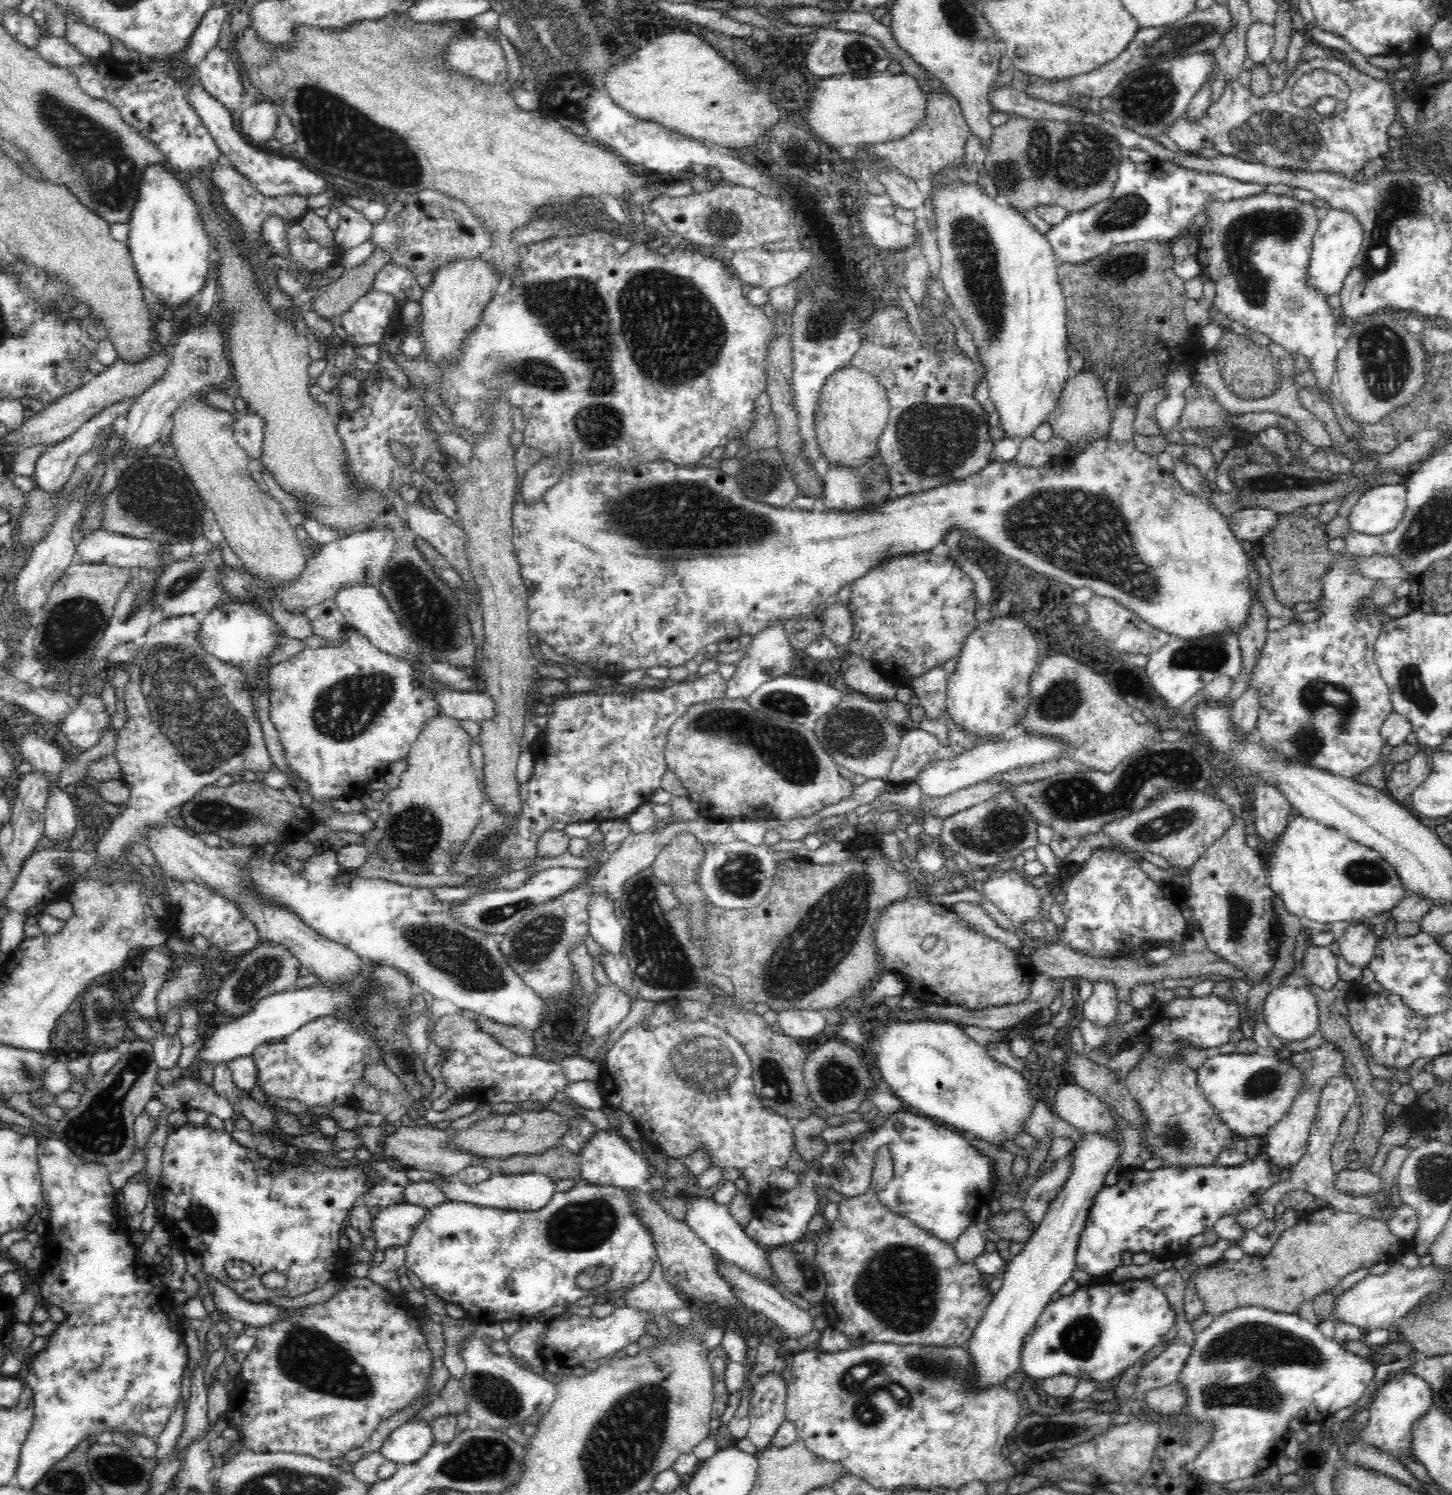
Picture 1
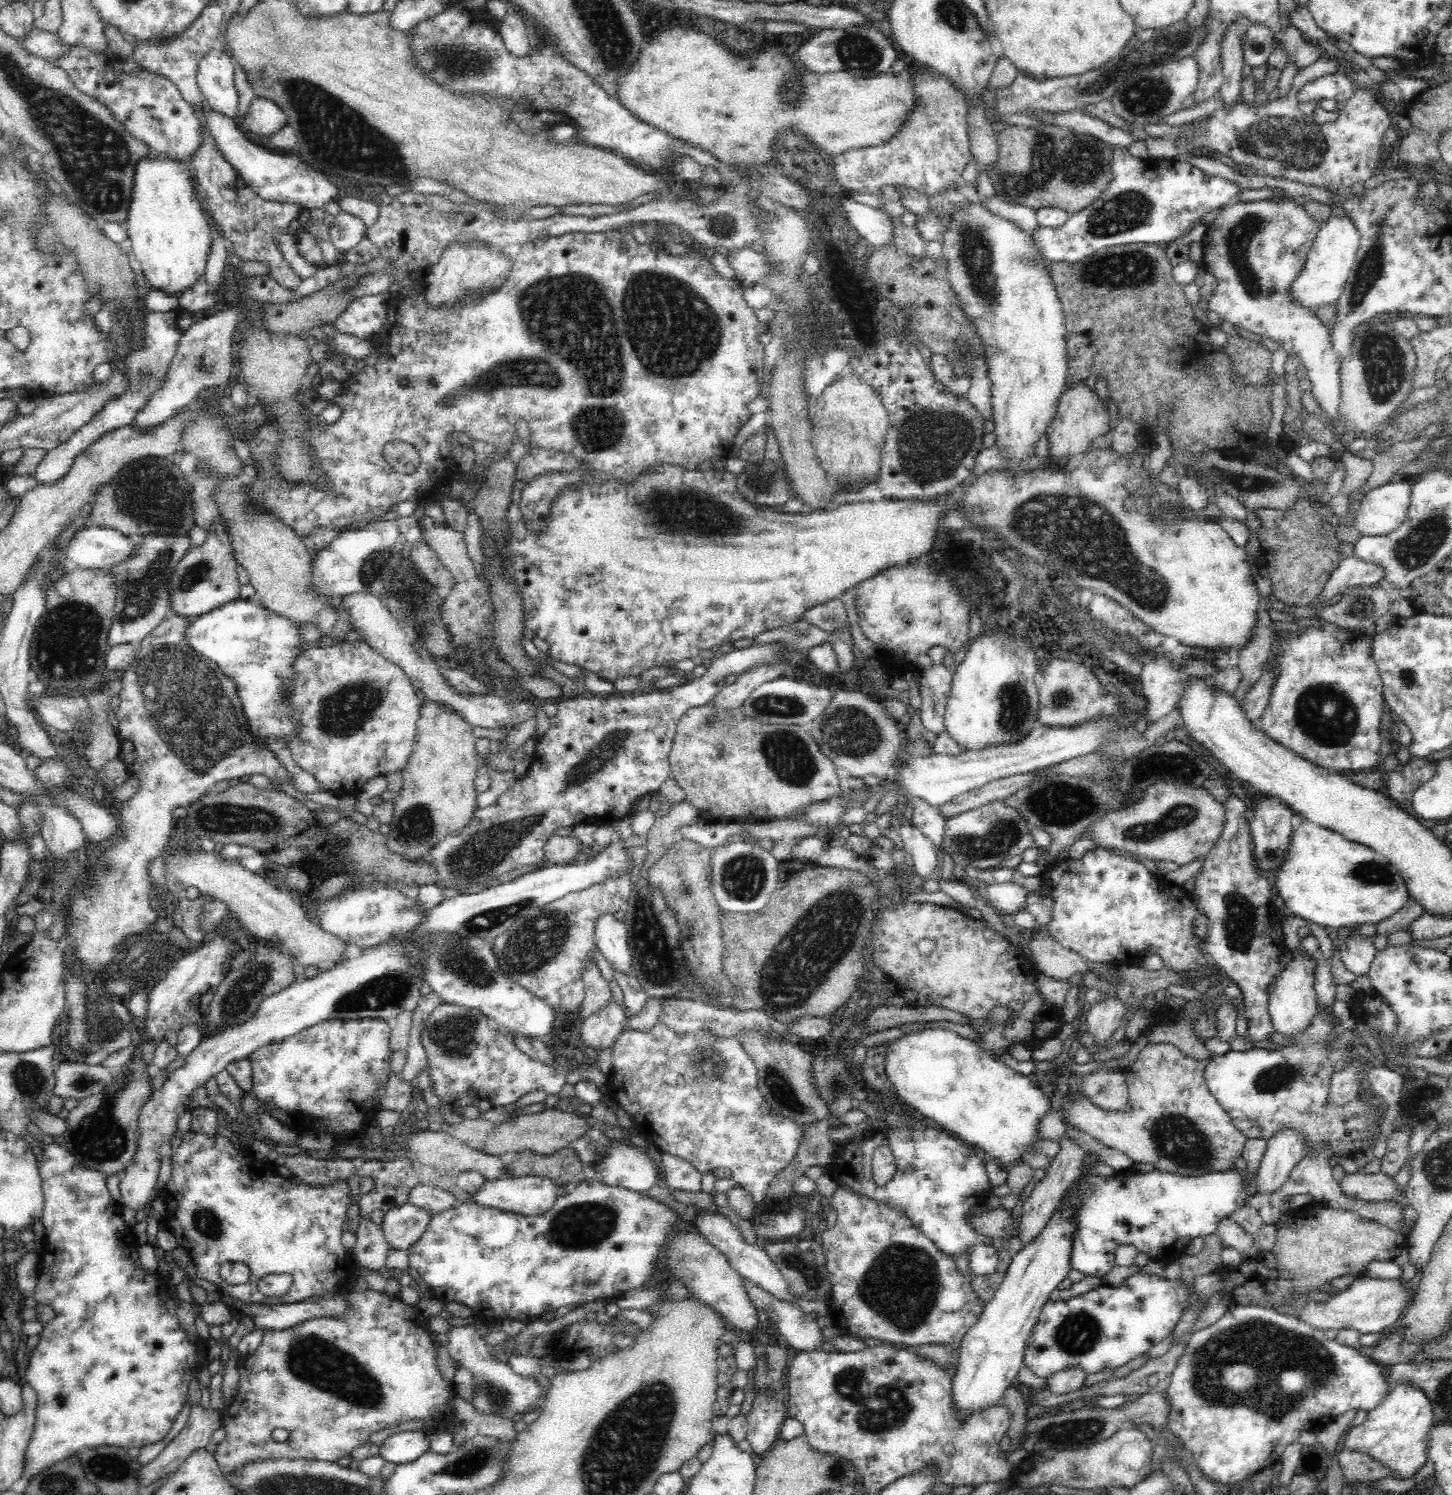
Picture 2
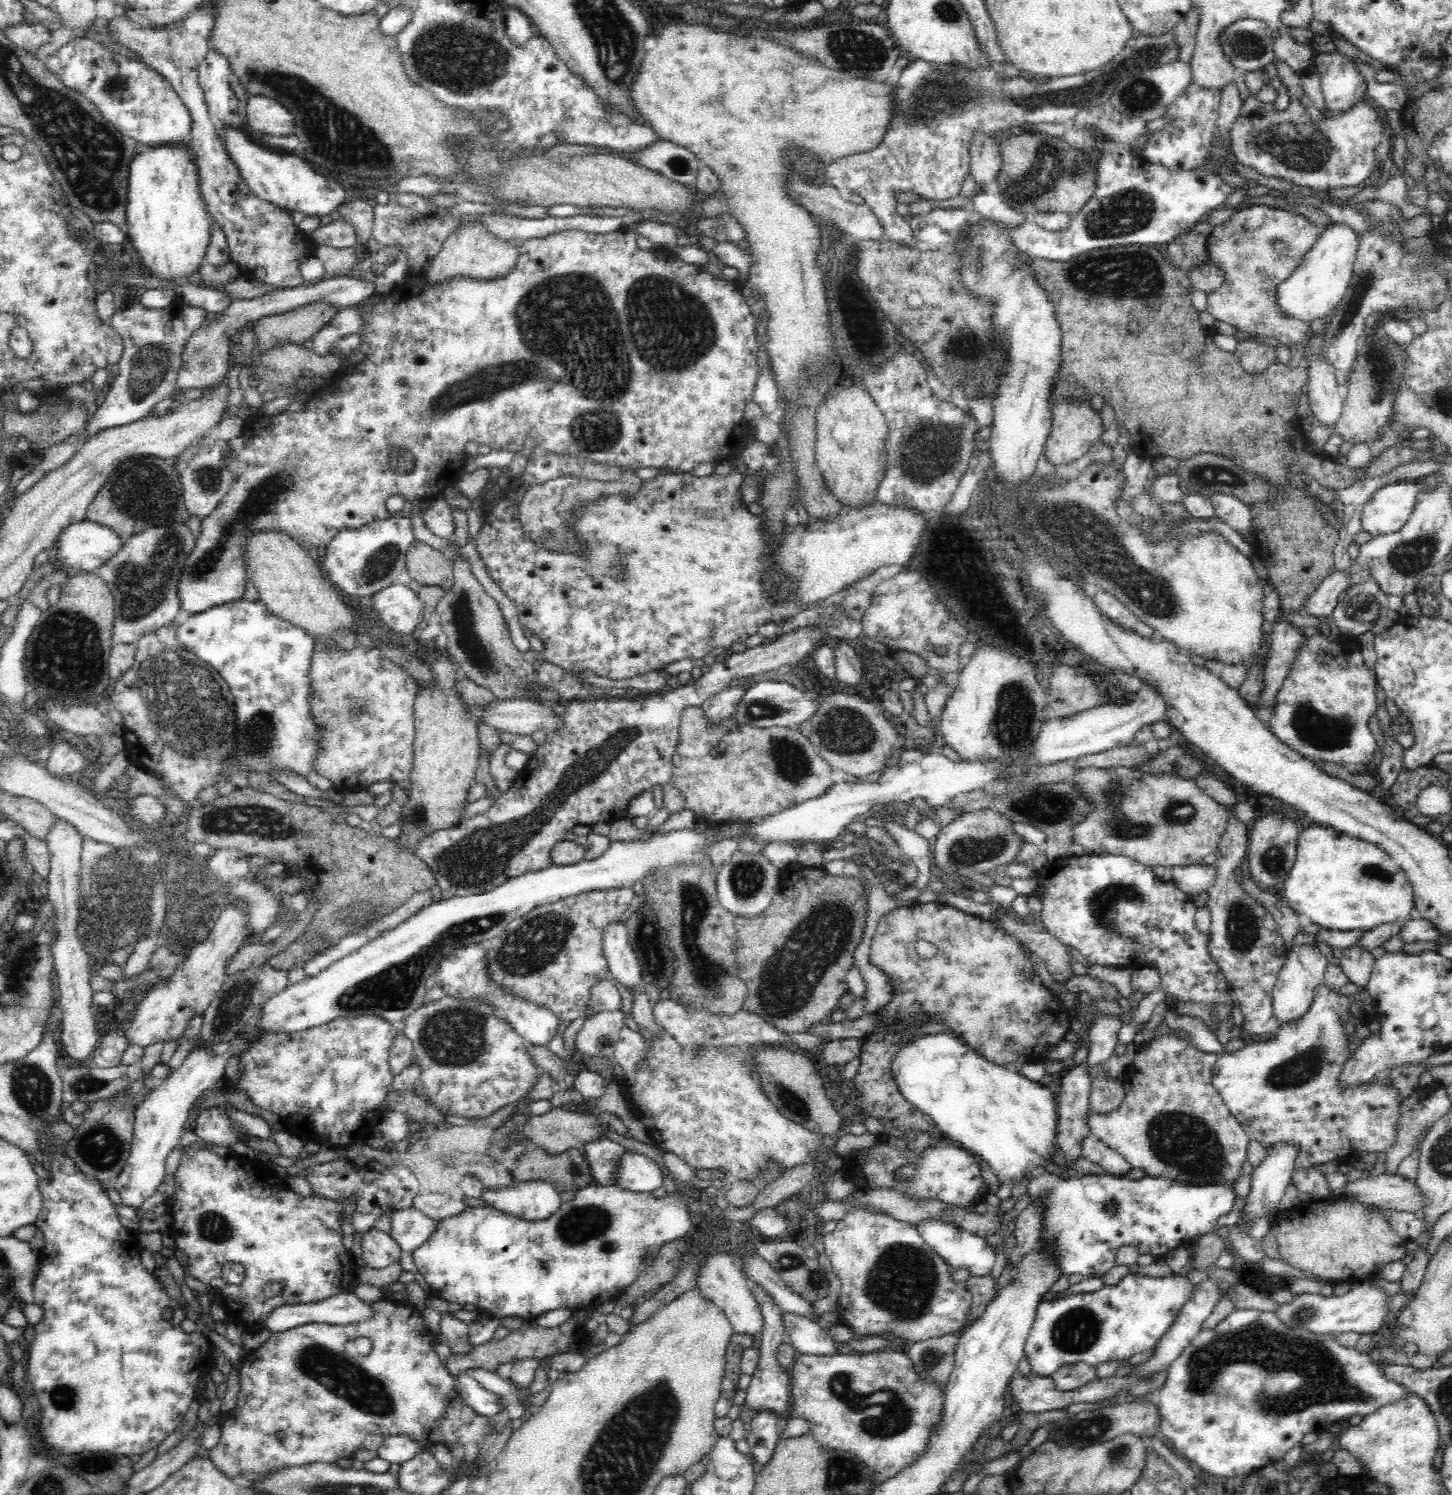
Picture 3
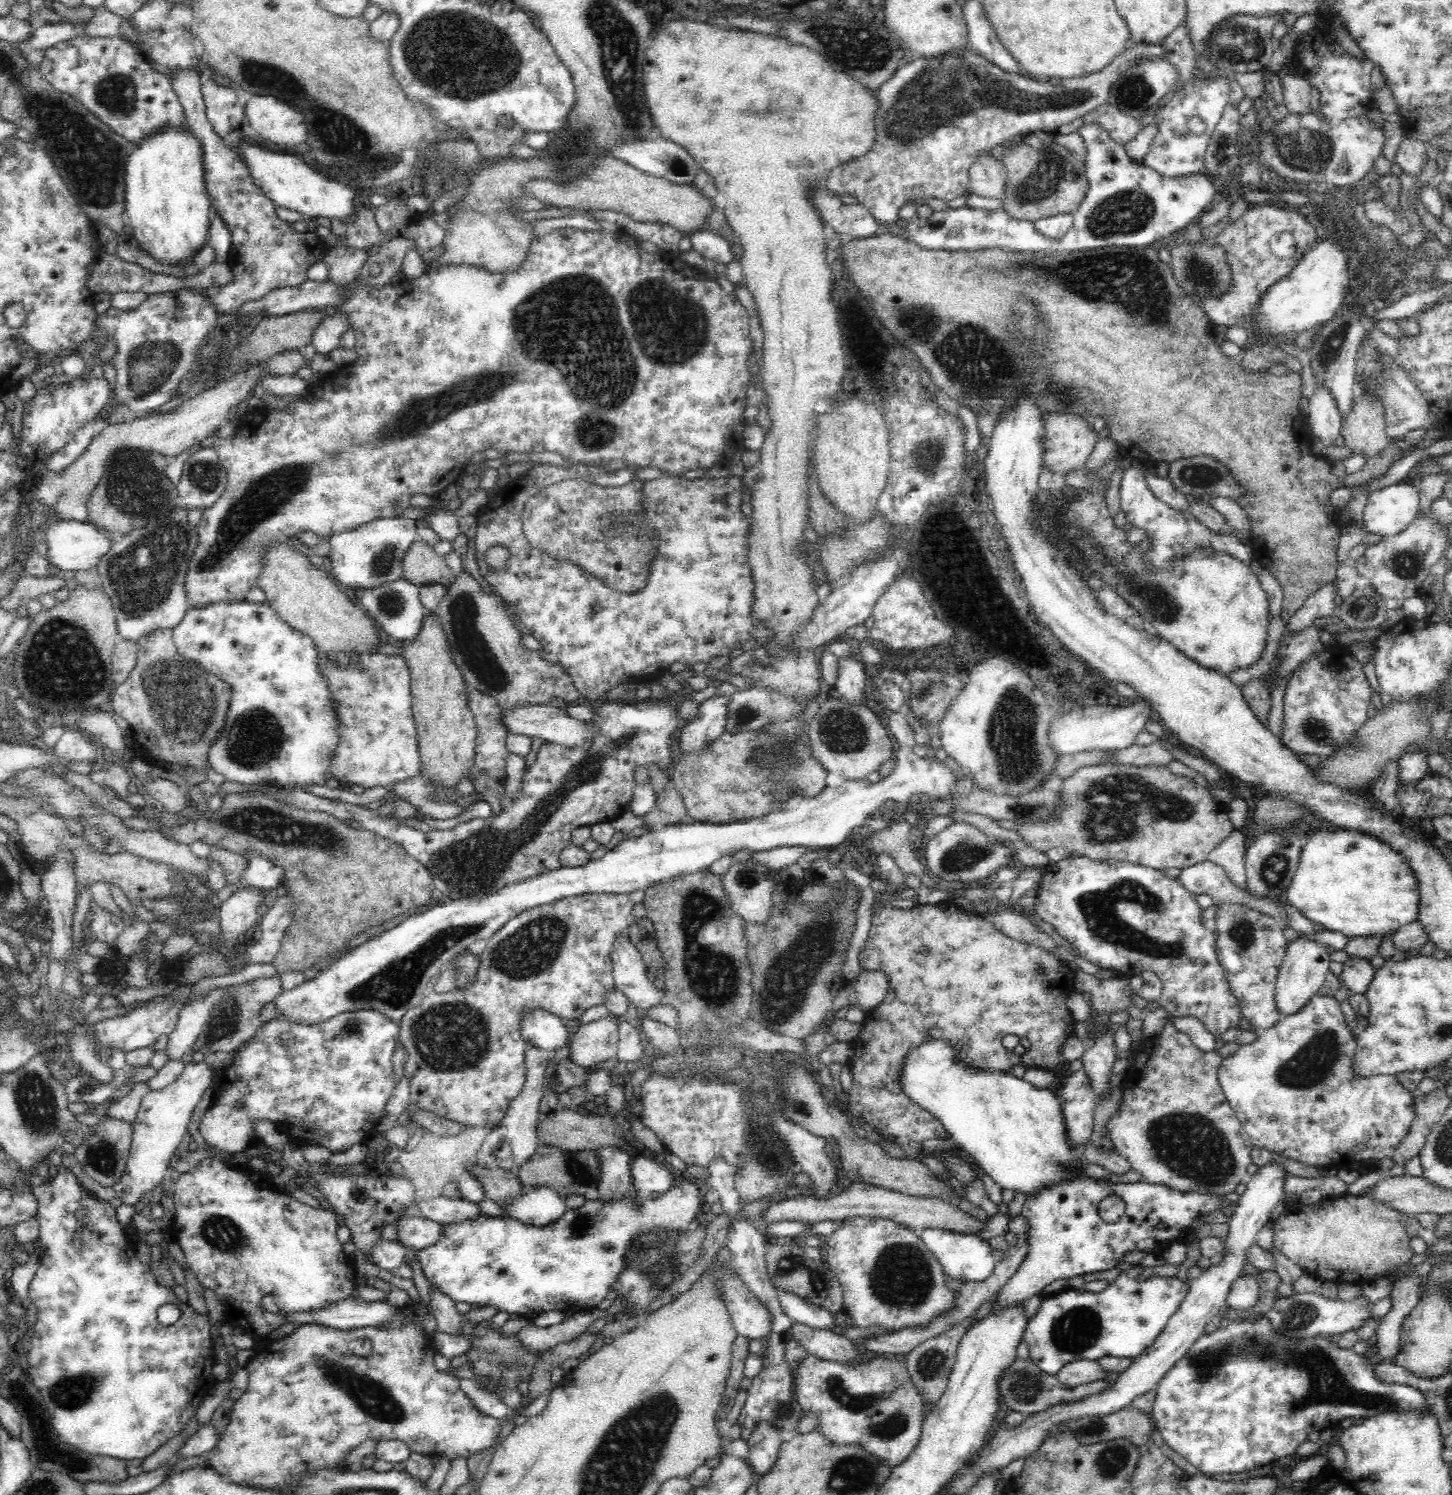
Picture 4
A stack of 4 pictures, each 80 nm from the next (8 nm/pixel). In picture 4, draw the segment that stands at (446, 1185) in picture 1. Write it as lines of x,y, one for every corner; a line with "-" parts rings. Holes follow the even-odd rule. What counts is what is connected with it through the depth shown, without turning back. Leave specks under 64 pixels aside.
548,1186
522,1187
523,1195
505,1208
509,1218
543,1228
554,1224
567,1212
564,1198
554,1189

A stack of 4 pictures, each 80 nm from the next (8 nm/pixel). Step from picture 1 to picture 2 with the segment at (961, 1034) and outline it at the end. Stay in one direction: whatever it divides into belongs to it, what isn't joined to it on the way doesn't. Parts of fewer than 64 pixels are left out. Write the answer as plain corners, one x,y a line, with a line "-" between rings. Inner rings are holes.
945,1028
921,1029
903,1034
902,1038
894,1040
892,1046
886,1049
885,1071
898,1097
906,1105
914,1107
926,1120
958,1136
960,1141
970,1144
971,1148
980,1148
1006,1172
1010,1167
1024,1164
1023,1157
1027,1153
1036,1152
1033,1143
1042,1139
1039,1136
1040,1122
1052,1110
1052,1102
1035,1086
1034,1078
1021,1075
973,1040

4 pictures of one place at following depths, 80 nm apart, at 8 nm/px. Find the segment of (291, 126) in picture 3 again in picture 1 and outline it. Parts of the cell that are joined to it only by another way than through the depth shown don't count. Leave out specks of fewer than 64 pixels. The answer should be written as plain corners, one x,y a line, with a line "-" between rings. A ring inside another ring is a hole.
268,99
251,101
242,113
242,134
254,142
267,142
274,137
280,110

